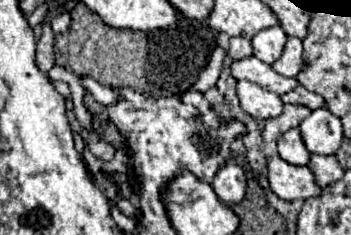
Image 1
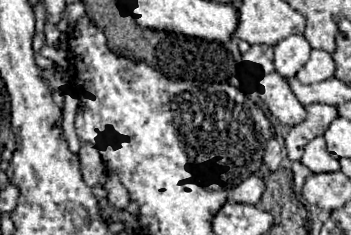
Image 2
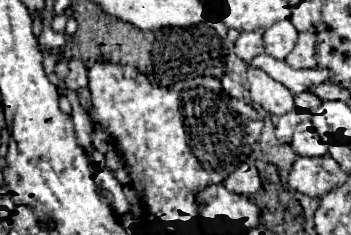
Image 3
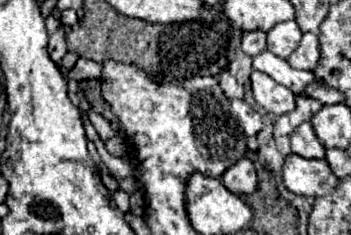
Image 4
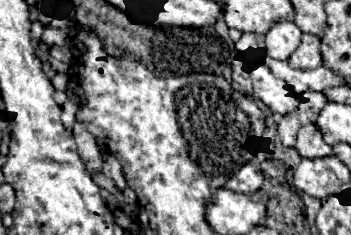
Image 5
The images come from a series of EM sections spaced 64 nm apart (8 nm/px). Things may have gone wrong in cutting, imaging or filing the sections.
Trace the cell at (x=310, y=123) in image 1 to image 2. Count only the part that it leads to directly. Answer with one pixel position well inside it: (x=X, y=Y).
(x=346, y=139)

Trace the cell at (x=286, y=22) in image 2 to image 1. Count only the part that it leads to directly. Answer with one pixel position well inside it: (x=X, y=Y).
(x=237, y=12)

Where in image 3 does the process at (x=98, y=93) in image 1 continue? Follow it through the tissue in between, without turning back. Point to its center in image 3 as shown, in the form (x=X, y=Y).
(x=78, y=80)

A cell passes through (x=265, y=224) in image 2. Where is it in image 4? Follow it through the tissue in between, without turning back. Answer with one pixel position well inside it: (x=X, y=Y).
(x=212, y=210)

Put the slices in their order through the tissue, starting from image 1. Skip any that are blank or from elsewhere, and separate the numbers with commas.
1, 4, 3, 5, 2

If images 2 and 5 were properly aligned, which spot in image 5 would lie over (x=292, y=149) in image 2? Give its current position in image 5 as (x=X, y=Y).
(x=289, y=136)

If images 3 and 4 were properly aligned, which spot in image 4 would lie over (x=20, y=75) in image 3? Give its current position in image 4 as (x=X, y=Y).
(x=26, y=59)

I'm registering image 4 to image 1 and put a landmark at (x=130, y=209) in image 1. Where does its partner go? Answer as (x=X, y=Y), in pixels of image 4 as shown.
(x=139, y=202)

